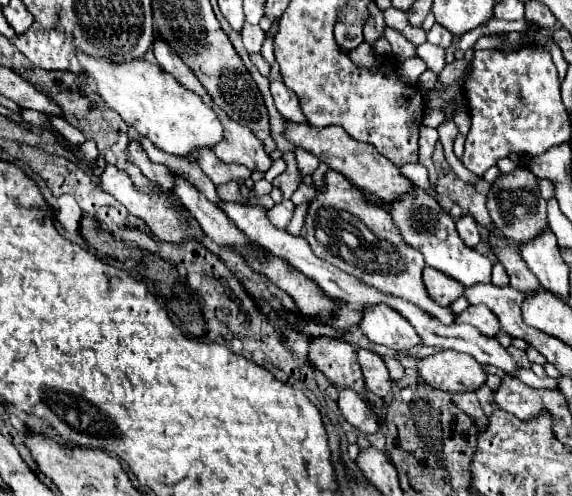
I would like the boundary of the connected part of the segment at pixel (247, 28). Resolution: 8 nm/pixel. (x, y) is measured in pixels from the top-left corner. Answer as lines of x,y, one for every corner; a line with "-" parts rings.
244,23
240,35
242,35
244,47
246,47
248,53
260,53
260,47
262,47
262,41
266,39
266,33
258,25

